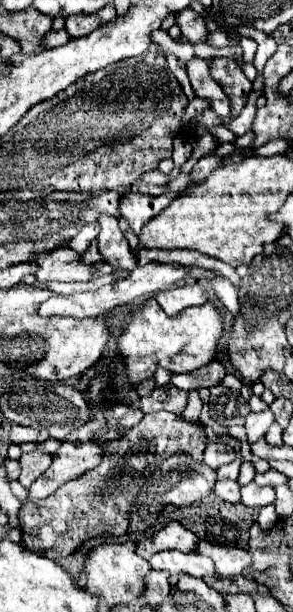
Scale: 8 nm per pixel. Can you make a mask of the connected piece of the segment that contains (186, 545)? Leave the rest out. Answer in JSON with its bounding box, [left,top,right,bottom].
[138,522,198,558]

